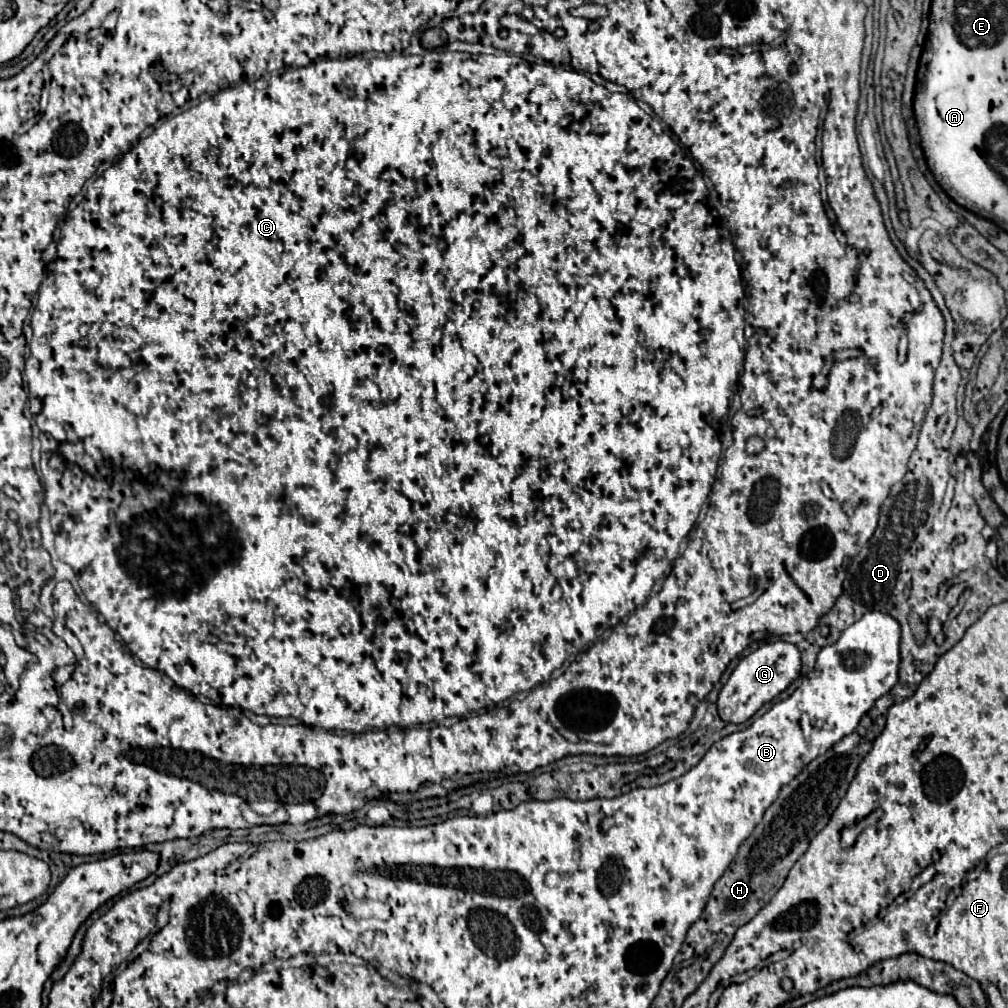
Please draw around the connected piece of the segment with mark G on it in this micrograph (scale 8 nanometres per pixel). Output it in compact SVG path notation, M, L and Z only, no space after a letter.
M770 642L762 644L758 650L740 660L728 682L724 684L718 696L718 714L724 722L742 724L756 714L756 710L784 692L800 676L800 652L788 642Z

